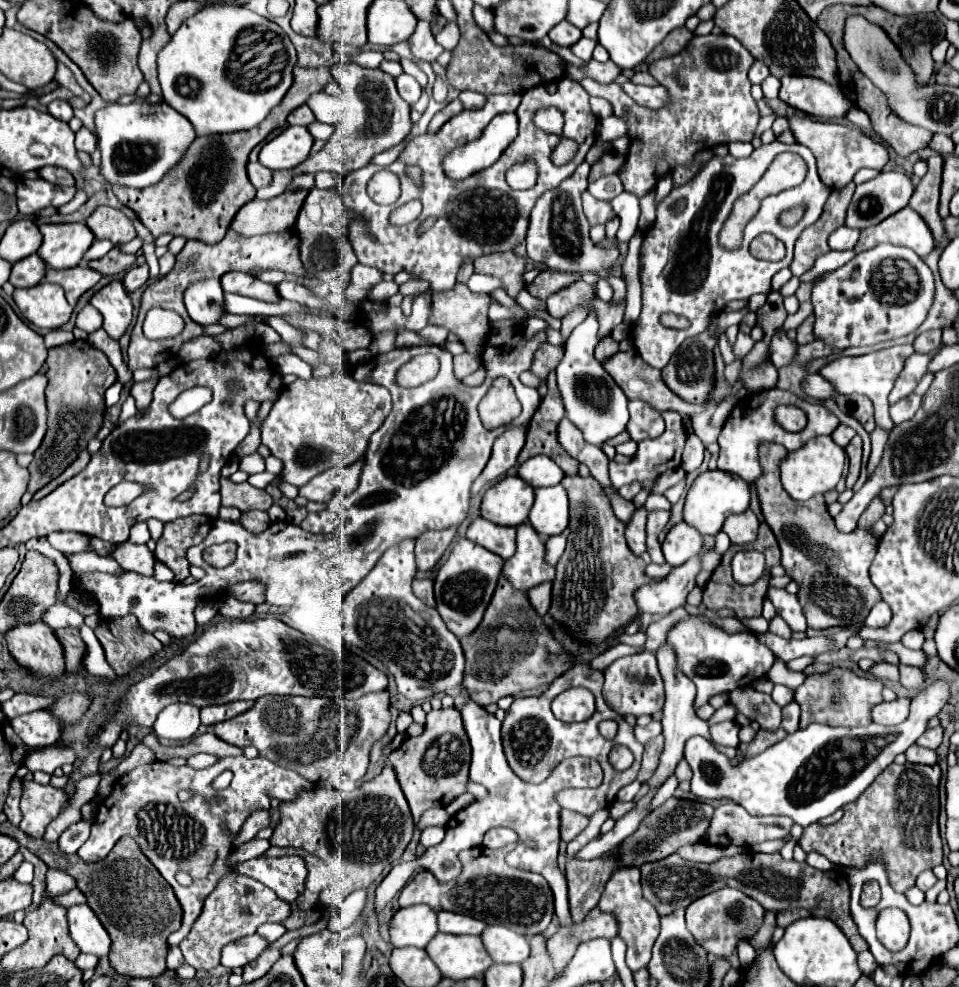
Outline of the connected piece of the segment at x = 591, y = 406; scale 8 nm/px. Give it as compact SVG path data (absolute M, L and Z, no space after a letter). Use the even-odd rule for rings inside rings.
M591 312L586 321L582 321L566 341L566 355L556 367L558 387L564 399L566 417L576 423L584 439L592 445L602 445L604 441L616 437L626 429L628 423L628 399L614 383L614 379L606 373L606 369L596 361L594 347L598 343L599 323L596 315Z

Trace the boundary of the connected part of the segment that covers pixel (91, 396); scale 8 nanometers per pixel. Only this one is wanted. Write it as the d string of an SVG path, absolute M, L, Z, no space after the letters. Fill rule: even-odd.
M72 341L60 347L48 349L46 359L48 387L46 387L46 407L48 407L48 431L42 445L36 449L32 463L28 465L30 483L28 491L34 493L58 477L74 459L86 449L88 441L100 431L106 403L104 391L116 381L116 371L108 357L92 347L88 341Z

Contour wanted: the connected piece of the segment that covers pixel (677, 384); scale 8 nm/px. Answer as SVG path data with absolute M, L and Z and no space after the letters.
M712 319L710 327L706 333L686 339L682 347L672 355L672 361L662 369L662 379L664 383L676 393L680 399L688 403L698 403L704 405L708 401L708 393L712 389L712 375L714 375L714 361L712 361L712 349L718 343L714 339L714 329L716 329L716 319Z

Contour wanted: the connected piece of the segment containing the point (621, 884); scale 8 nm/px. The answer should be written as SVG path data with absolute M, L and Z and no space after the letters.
M618 867L598 901L598 909L604 913L612 913L618 923L618 937L626 943L626 965L632 971L638 971L648 965L650 961L650 951L656 941L656 935L659 935L660 916L652 903L648 903L642 895L642 885L640 885L640 867Z

